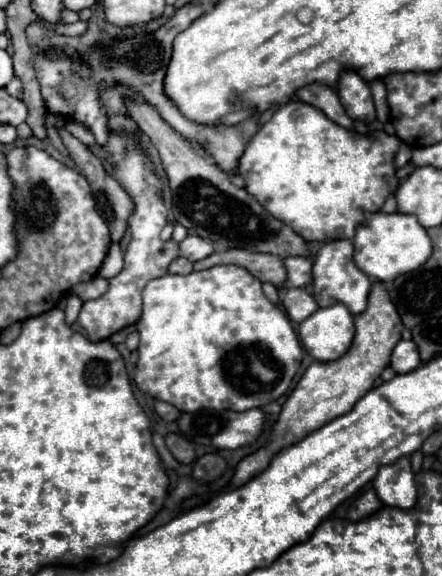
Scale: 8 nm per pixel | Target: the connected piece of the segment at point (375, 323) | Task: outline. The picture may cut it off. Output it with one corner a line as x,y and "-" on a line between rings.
376,280
372,284
370,296
368,296
368,308
362,314
354,316
354,324
356,324
356,336
354,336
350,350
336,362
328,362
328,364
314,362
304,372
304,376
300,378
300,382
288,396
286,404
282,406
280,420
274,424
274,430
272,430
272,442
266,448
254,452
252,456
246,456
238,464
230,486
246,484
250,478
260,474
270,464
270,458
278,450
302,440
306,434
324,426
332,418
346,414
348,410
352,410
352,406
364,394
368,394
372,390
374,380
390,364
392,350
394,350
396,342
402,338
402,328
404,328
400,322
400,316
396,314
396,306
392,306
392,300
390,300
390,294
388,294
388,288
384,282

